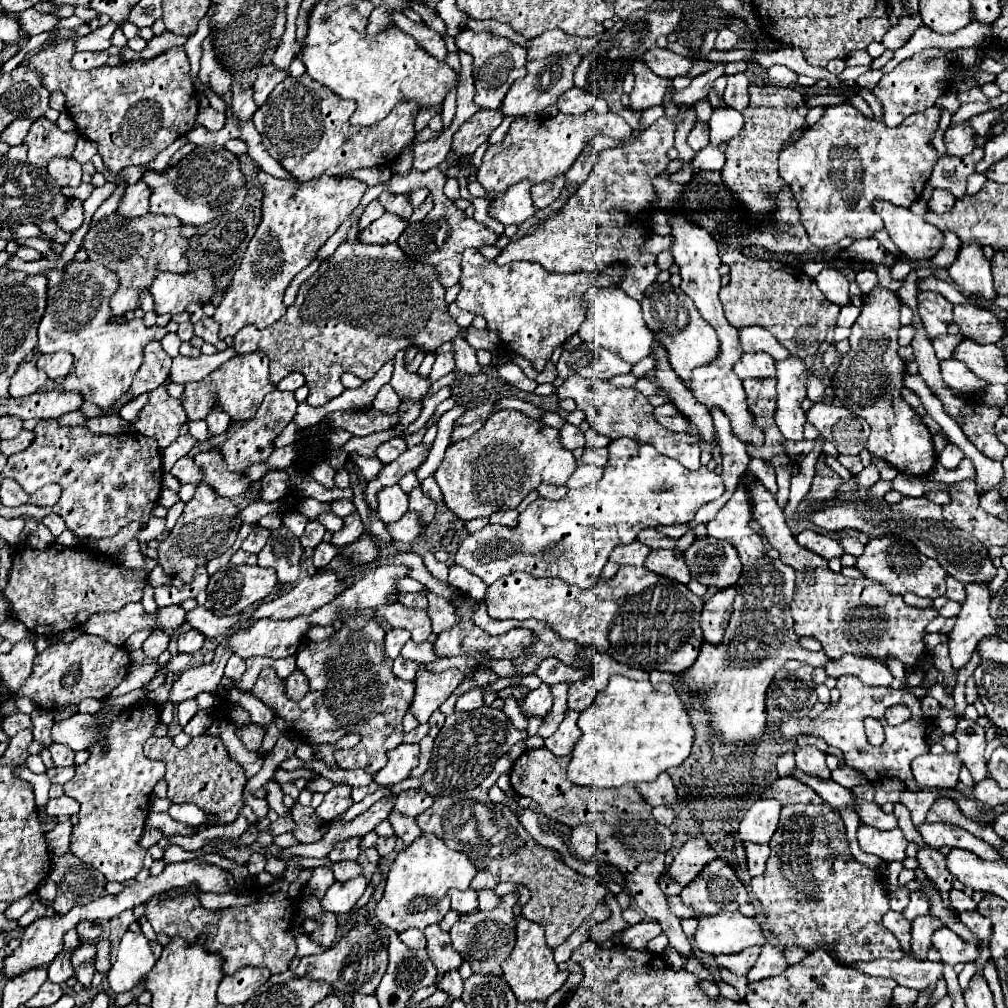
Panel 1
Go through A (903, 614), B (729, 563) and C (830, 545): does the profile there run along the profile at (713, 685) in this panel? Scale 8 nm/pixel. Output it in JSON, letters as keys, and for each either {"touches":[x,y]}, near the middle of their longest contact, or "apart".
{"A":{"touches":[792,596]},"B":{"touches":[736,553]},"C":"apart"}

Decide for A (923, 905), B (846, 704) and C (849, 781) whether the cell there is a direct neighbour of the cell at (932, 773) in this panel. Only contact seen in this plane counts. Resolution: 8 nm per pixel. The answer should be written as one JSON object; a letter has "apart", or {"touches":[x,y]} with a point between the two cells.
{"A":"apart","B":{"touches":[911,769]},"C":"apart"}

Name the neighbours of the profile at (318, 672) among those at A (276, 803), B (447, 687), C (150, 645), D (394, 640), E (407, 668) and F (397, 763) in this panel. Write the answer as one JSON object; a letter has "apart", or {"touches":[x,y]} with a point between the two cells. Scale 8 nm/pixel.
{"A":"apart","B":{"touches":[413,695]},"C":"apart","D":{"touches":[384,647]},"E":{"touches":[398,676]},"F":{"touches":[386,759]}}

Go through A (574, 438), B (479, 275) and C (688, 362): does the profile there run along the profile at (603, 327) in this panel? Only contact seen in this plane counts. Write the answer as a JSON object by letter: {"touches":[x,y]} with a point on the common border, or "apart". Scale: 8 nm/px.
{"A":"apart","B":{"touches":[585,308]},"C":{"touches":[646,322]}}

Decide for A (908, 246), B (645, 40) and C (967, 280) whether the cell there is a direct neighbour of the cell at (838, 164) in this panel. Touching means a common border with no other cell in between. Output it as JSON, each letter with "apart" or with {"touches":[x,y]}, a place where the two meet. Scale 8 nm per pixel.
{"A":{"touches":[889,202]},"B":"apart","C":"apart"}

